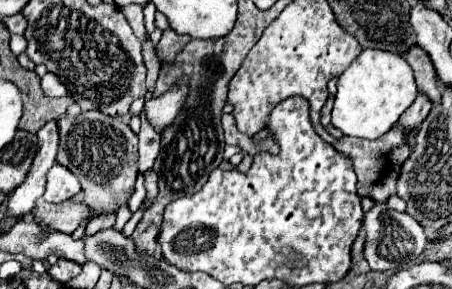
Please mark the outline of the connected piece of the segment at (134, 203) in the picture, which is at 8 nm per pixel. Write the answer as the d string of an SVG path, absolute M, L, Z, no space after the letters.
M139 173L136 179L135 190L132 194L132 198L128 200L128 208L130 208L130 212L132 212L132 214L140 208L145 196L146 190L144 188L144 175Z

